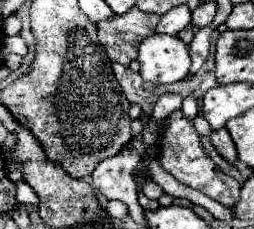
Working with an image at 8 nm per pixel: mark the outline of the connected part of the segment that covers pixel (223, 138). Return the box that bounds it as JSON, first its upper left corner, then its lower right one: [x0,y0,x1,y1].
[211,127,237,163]

